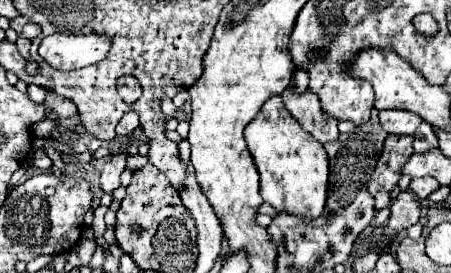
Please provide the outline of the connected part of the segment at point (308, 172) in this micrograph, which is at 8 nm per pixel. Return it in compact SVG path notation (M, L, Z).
M273 96L261 106L257 118L245 128L245 140L261 174L263 202L271 204L277 212L285 212L301 220L319 218L327 204L329 156L323 144L309 136L309 132L305 132L285 110L281 96Z

